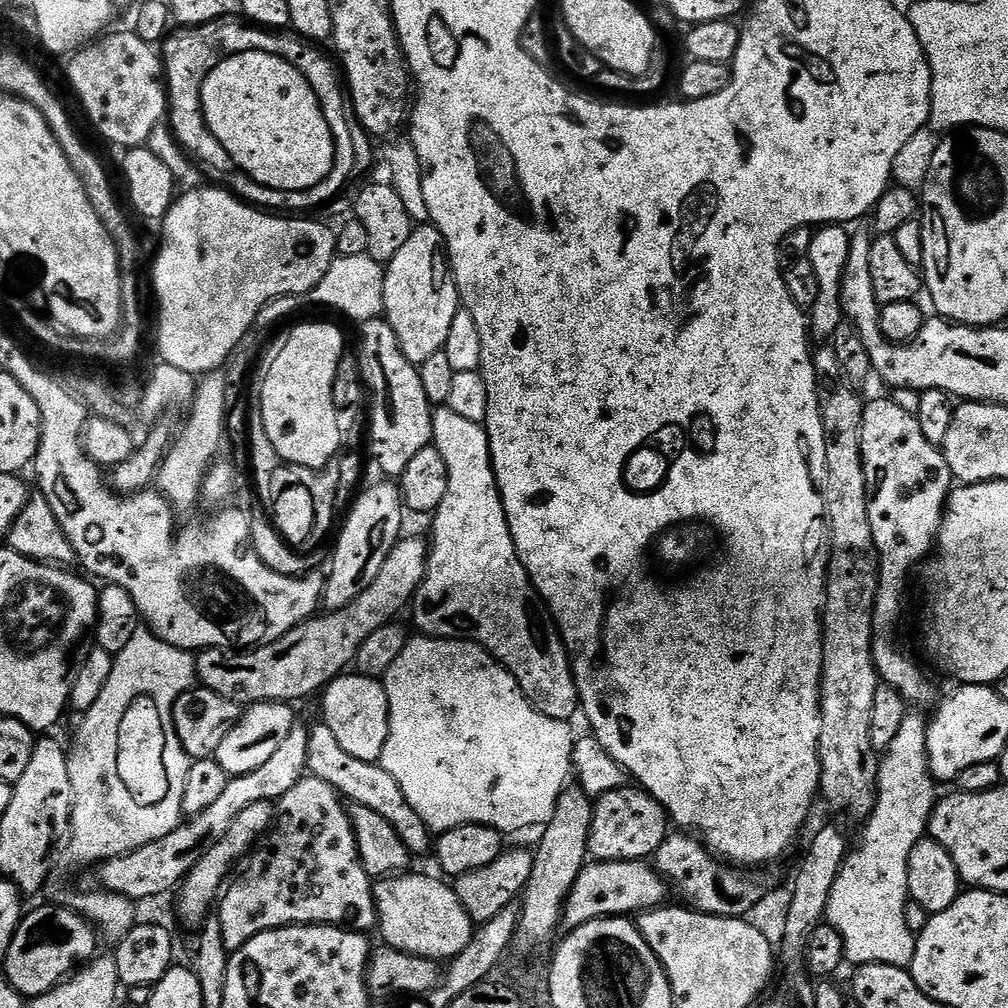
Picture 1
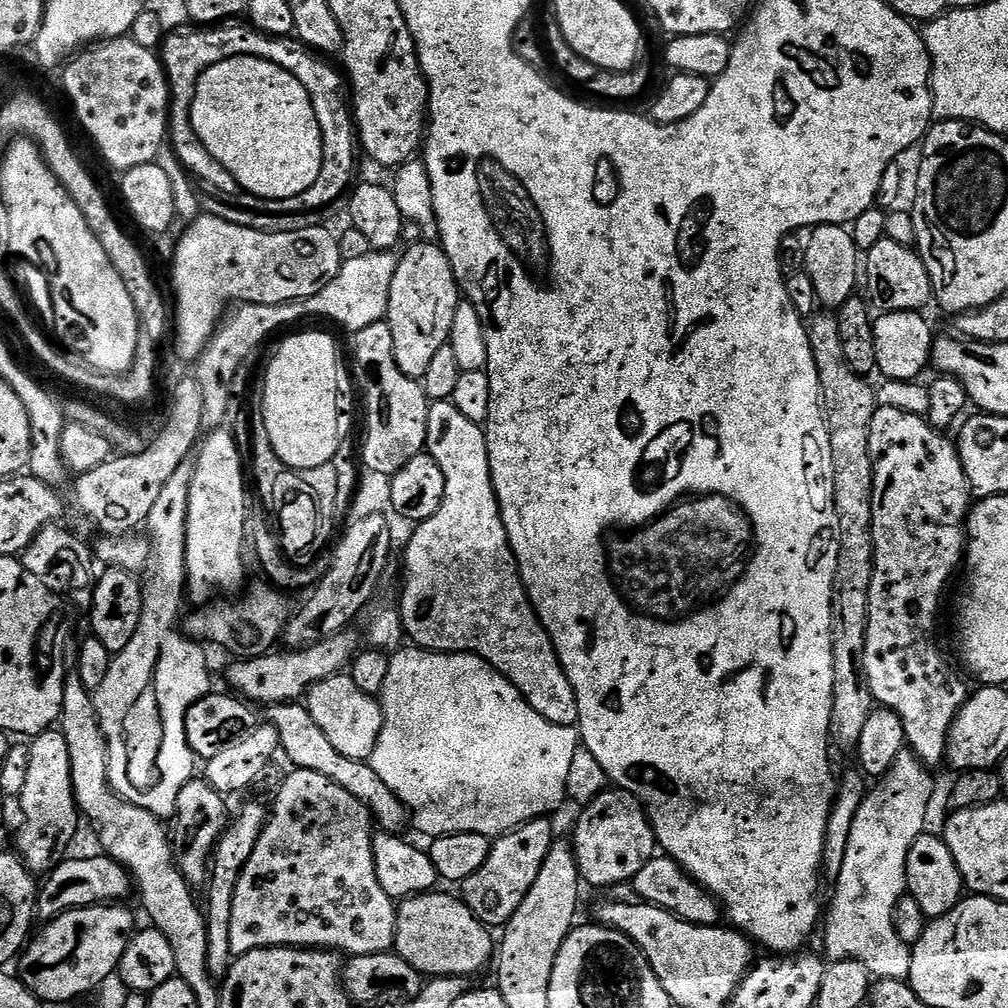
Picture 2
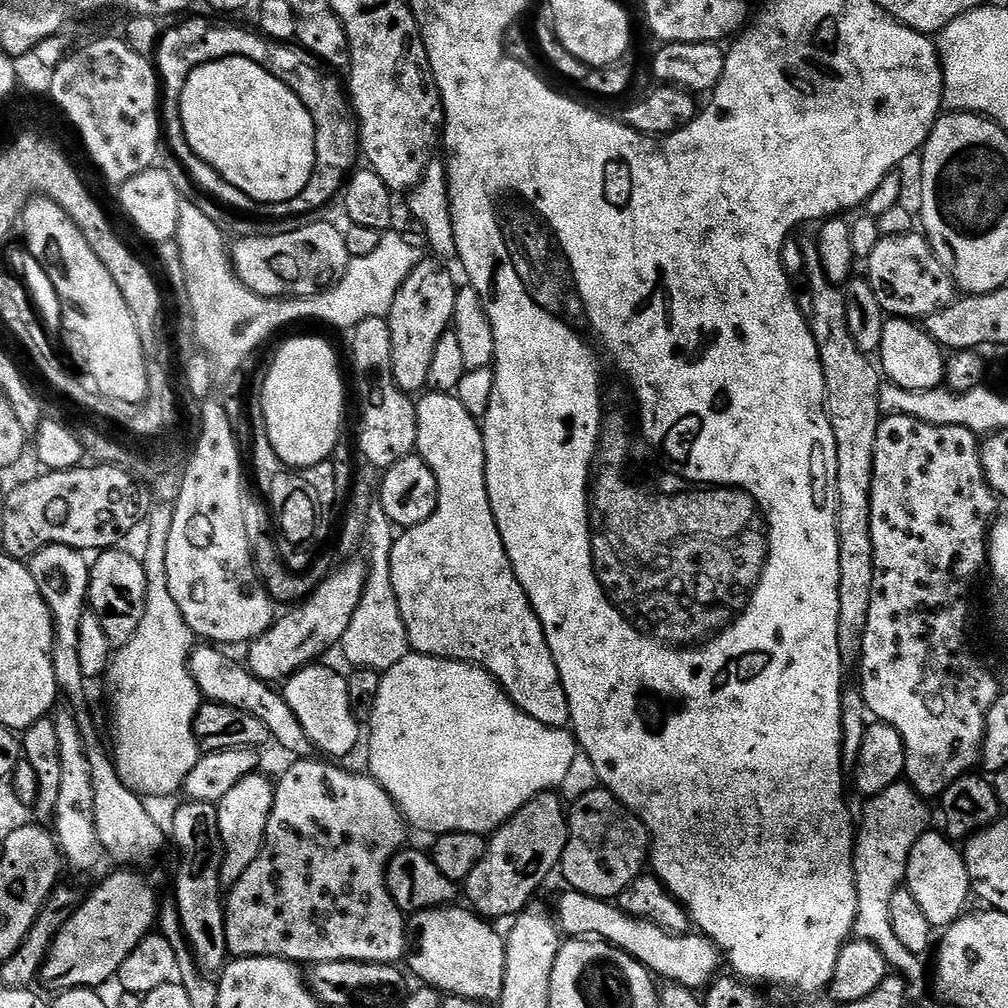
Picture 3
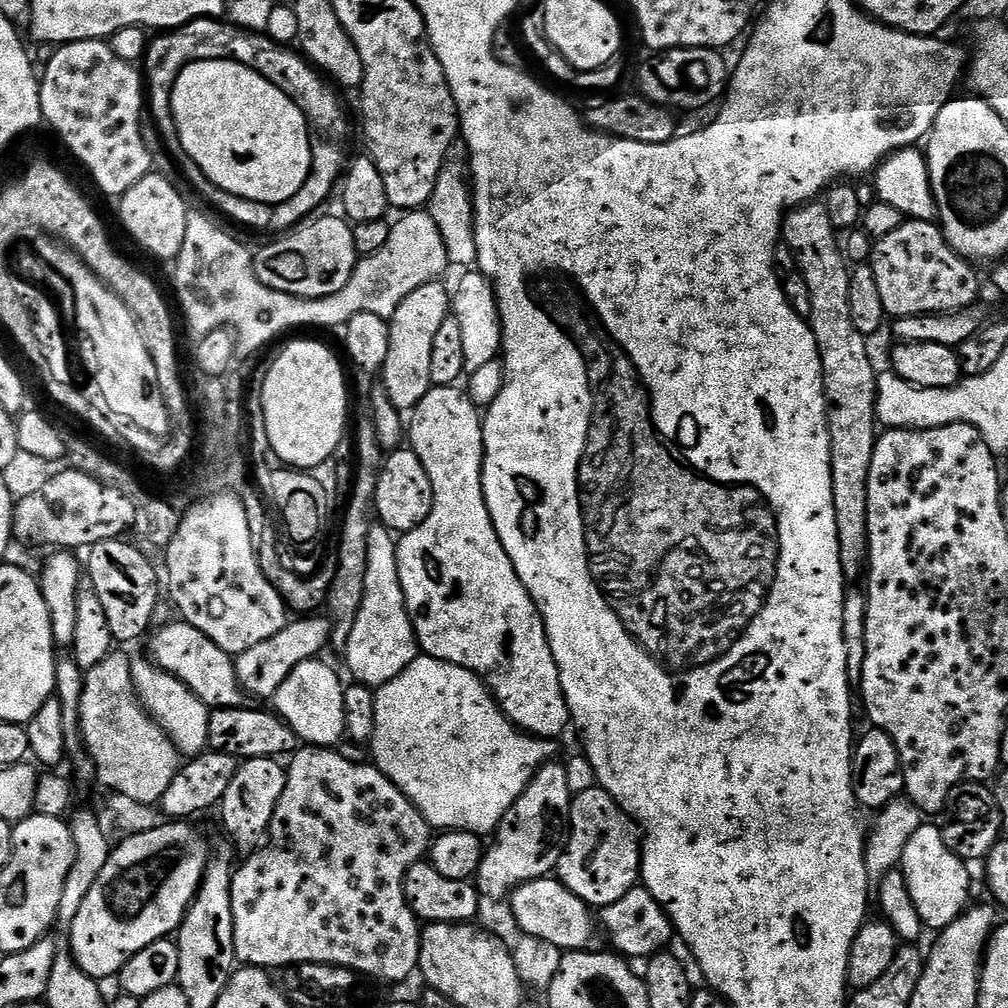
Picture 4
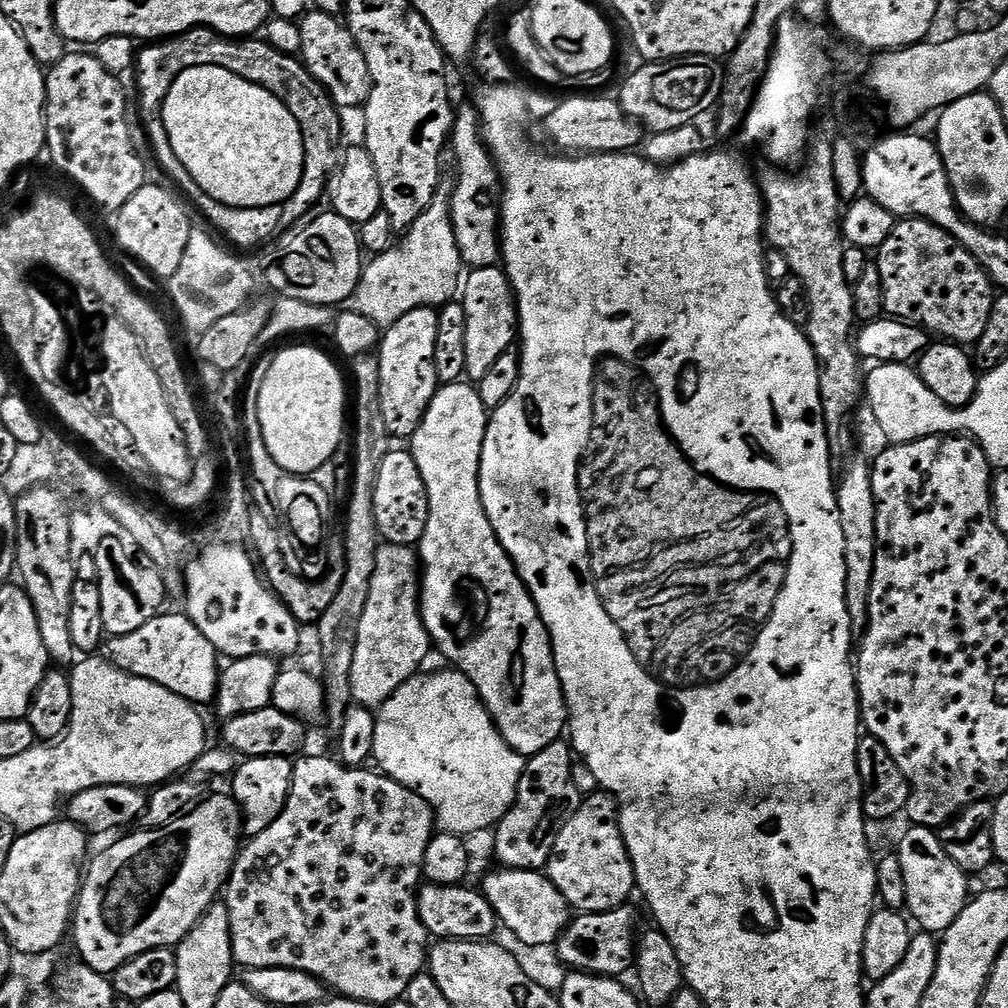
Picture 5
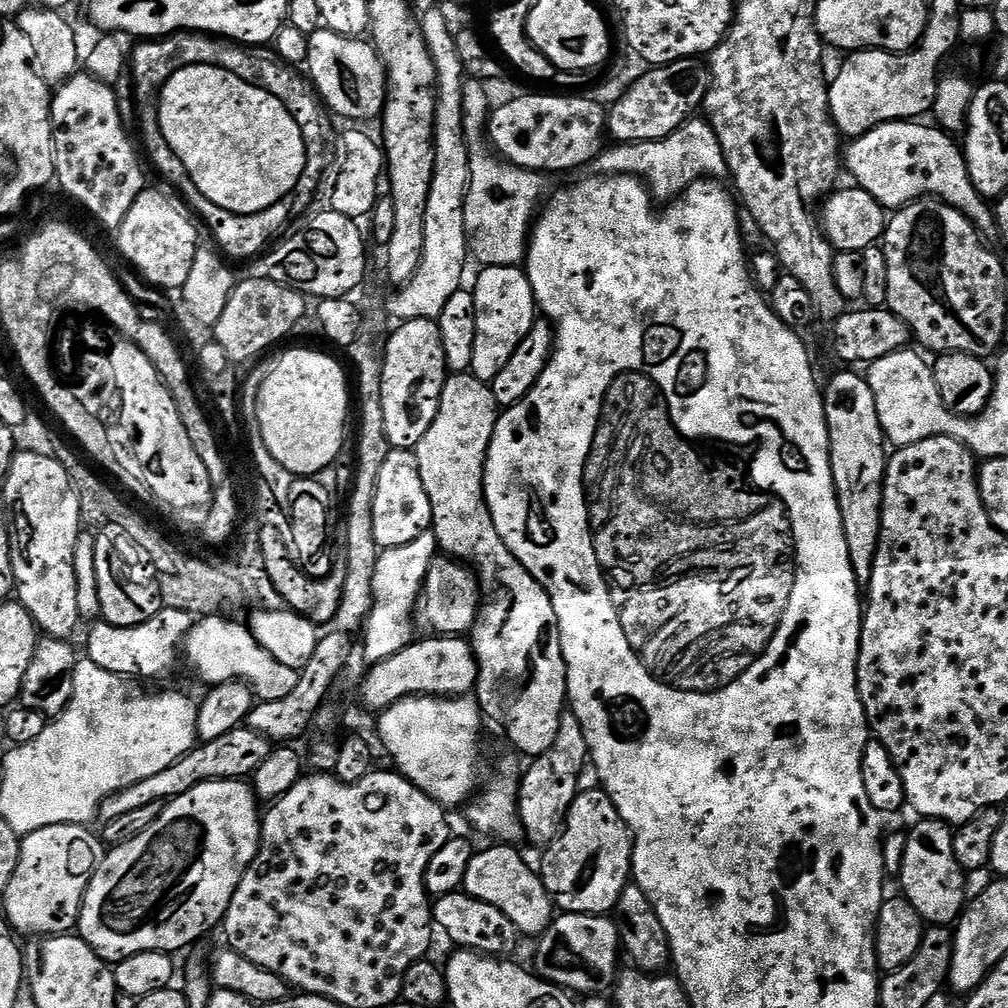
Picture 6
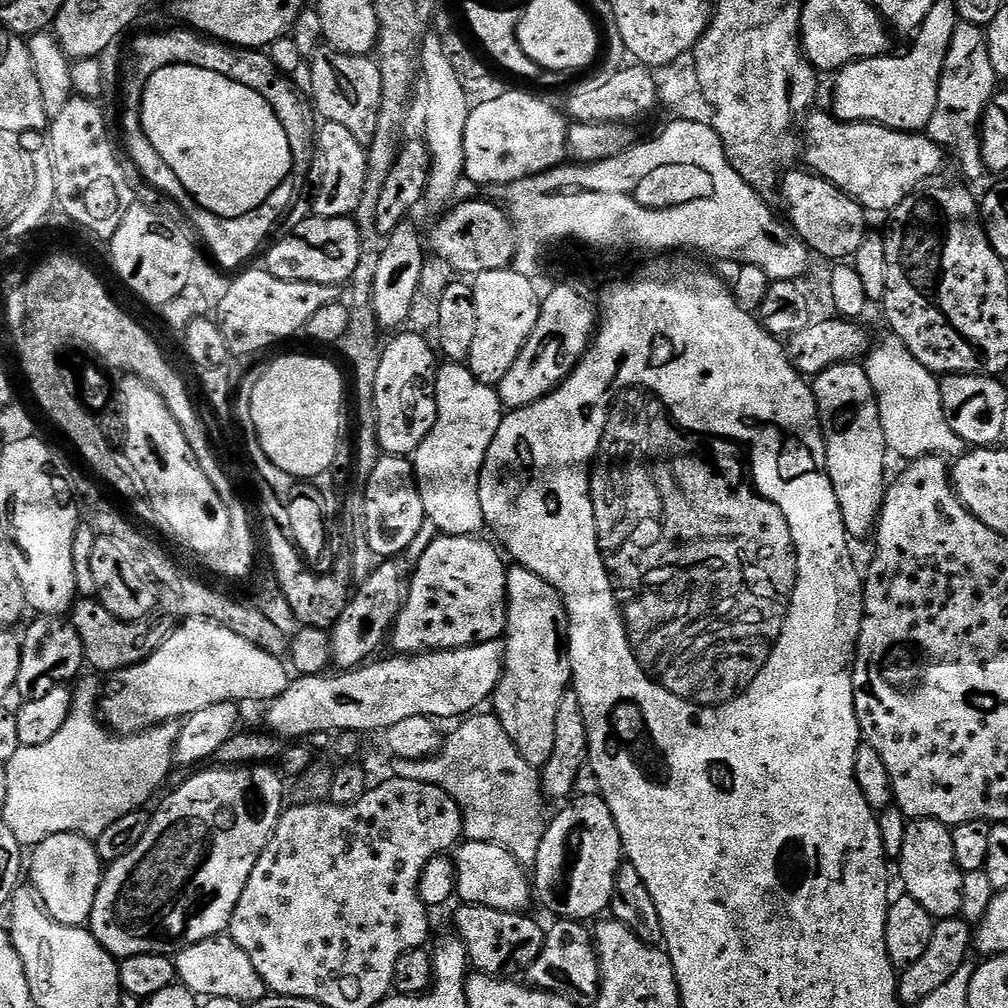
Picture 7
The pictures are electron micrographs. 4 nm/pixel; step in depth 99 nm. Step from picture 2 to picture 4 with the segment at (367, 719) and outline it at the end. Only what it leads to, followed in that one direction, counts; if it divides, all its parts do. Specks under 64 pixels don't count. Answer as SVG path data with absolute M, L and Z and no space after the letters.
M323 659L307 660L294 670L278 686L274 697L274 711L285 724L296 732L297 737L305 745L318 748L332 748L341 739L345 739L346 714L344 713L345 681L340 681L340 676L328 664L323 664Z

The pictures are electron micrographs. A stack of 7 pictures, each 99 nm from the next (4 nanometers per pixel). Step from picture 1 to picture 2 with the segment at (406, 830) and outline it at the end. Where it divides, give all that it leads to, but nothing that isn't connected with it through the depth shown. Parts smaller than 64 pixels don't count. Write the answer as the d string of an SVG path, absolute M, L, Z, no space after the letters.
M300 702L274 704L267 709L267 712L269 718L272 719L269 720L271 727L278 730L280 752L288 755L293 769L301 768L302 770L314 770L318 774L326 774L326 778L330 778L330 782L342 786L342 790L354 794L354 798L358 798L358 802L367 806L373 821L383 831L393 834L407 833L407 828L410 828L408 808L400 803L399 798L382 782L382 778L378 778L371 763L346 758L346 754L338 754L338 750L334 750L330 738L326 738L326 734L322 734L322 730L318 730L318 722L314 722L307 706Z

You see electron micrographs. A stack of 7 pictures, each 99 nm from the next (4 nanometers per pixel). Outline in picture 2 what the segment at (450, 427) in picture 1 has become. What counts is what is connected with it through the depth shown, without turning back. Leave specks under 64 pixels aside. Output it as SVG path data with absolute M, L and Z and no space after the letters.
M438 400L428 406L426 438L427 455L438 462L446 478L446 494L442 506L438 506L438 514L419 521L415 525L416 533L404 548L404 593L398 611L407 639L428 652L472 652L481 656L521 692L542 718L567 728L579 725L576 695L547 630L532 608L500 517L483 427L470 422L451 400Z

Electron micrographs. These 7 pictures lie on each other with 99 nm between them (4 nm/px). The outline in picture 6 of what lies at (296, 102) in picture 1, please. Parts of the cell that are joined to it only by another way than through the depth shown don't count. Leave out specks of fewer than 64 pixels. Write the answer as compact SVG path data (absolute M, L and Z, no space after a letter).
M195 64L174 73L158 97L159 135L164 135L167 150L182 162L188 177L214 206L239 216L258 214L274 202L288 200L304 173L306 146L296 119L274 94L242 82L227 67Z

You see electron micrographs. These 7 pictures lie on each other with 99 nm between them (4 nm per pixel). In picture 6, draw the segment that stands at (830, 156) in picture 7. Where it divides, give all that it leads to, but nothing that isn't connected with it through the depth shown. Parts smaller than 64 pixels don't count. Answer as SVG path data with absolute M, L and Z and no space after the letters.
M912 120L890 121L888 124L878 125L868 133L853 139L850 146L852 149L845 151L842 156L843 163L852 171L855 183L862 190L866 190L876 199L885 210L899 210L907 204L915 204L917 200L924 197L935 198L945 204L956 208L961 212L981 237L990 238L996 236L996 223L992 217L989 201L981 196L972 180L969 178L968 167L964 162L962 148L956 144L948 132L938 126L927 128L924 122L913 122Z

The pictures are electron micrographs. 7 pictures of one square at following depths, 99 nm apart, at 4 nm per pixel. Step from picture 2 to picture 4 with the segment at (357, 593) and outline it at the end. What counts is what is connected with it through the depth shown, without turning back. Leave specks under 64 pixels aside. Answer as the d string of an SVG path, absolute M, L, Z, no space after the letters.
M308 614L303 618L293 619L286 624L284 629L279 630L278 634L274 634L273 637L267 638L256 646L251 646L250 649L235 657L236 677L240 687L249 697L275 697L278 686L282 686L282 682L286 682L290 670L294 670L294 666L298 666L302 662L317 659L321 655L320 651L324 647L326 649L329 647L331 639L331 619L320 614Z

